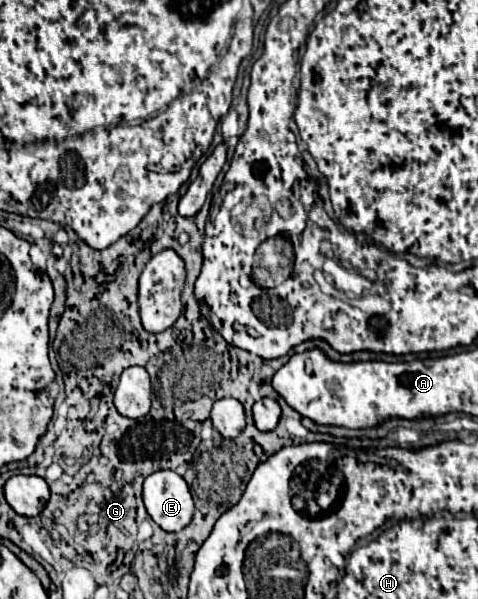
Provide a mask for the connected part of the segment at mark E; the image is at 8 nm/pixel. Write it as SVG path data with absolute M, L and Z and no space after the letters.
M157 471L143 483L143 501L149 517L167 533L179 533L193 519L193 497L181 475Z

